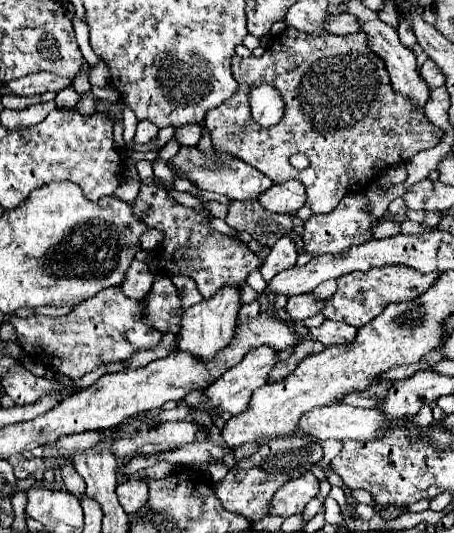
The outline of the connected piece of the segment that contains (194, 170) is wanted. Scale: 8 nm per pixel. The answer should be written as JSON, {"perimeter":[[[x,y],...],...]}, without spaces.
{"perimeter":[[[180,148],[180,152],[170,160],[170,164],[174,164],[178,168],[178,176],[188,178],[200,190],[224,194],[224,196],[236,198],[236,200],[250,200],[250,198],[254,200],[264,190],[268,190],[272,186],[272,180],[268,176],[260,174],[256,168],[248,166],[246,162],[240,162],[238,158],[234,158],[230,154],[220,154],[216,150],[204,154],[204,152],[196,150],[196,148]]]}

